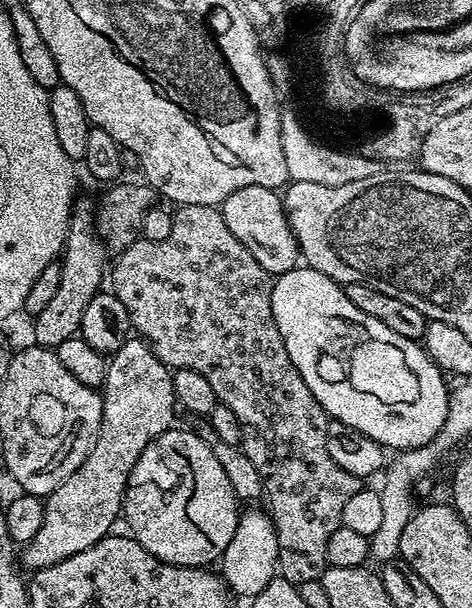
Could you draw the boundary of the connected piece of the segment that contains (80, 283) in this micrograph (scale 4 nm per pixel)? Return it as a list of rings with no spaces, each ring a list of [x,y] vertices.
[[[77,199],[72,209],[72,219],[68,230],[68,236],[64,239],[62,249],[62,263],[60,264],[60,281],[58,291],[54,298],[34,317],[36,324],[32,332],[36,335],[35,343],[42,348],[56,349],[62,342],[69,340],[71,336],[80,331],[82,314],[86,314],[86,306],[90,306],[90,298],[101,291],[106,280],[106,268],[104,272],[104,255],[106,249],[104,241],[96,232],[94,223],[94,204],[88,200]]]

